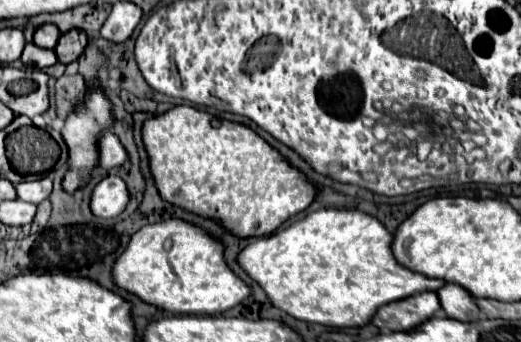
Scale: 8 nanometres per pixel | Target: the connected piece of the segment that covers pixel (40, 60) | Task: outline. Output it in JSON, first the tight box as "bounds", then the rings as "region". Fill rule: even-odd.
{"bounds":[21,42,59,68],"region":[[[29,42],[23,50],[23,56],[21,60],[27,64],[27,66],[33,66],[33,68],[47,68],[47,66],[53,66],[57,64],[59,60],[55,58],[55,50],[47,50],[47,48],[39,48],[35,46],[33,42]]]}

